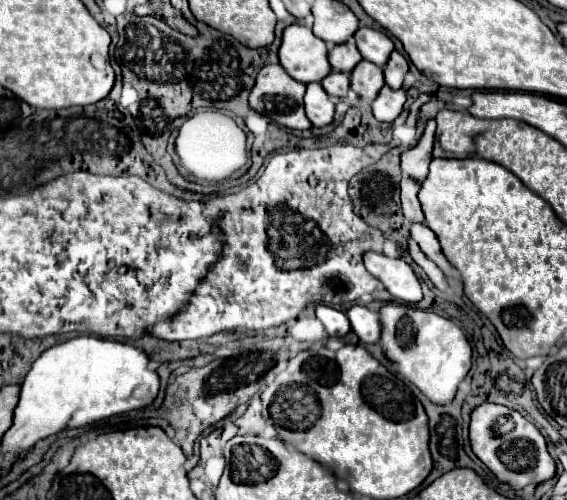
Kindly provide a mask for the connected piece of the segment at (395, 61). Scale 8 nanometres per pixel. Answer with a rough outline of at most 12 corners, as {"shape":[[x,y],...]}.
{"shape":[[394,51],[384,65],[386,85],[400,89],[408,61]]}

